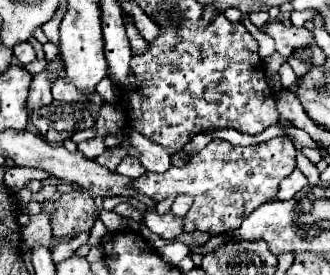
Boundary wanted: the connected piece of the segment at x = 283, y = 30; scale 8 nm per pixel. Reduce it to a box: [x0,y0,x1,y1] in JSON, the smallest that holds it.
[260,20,314,58]

